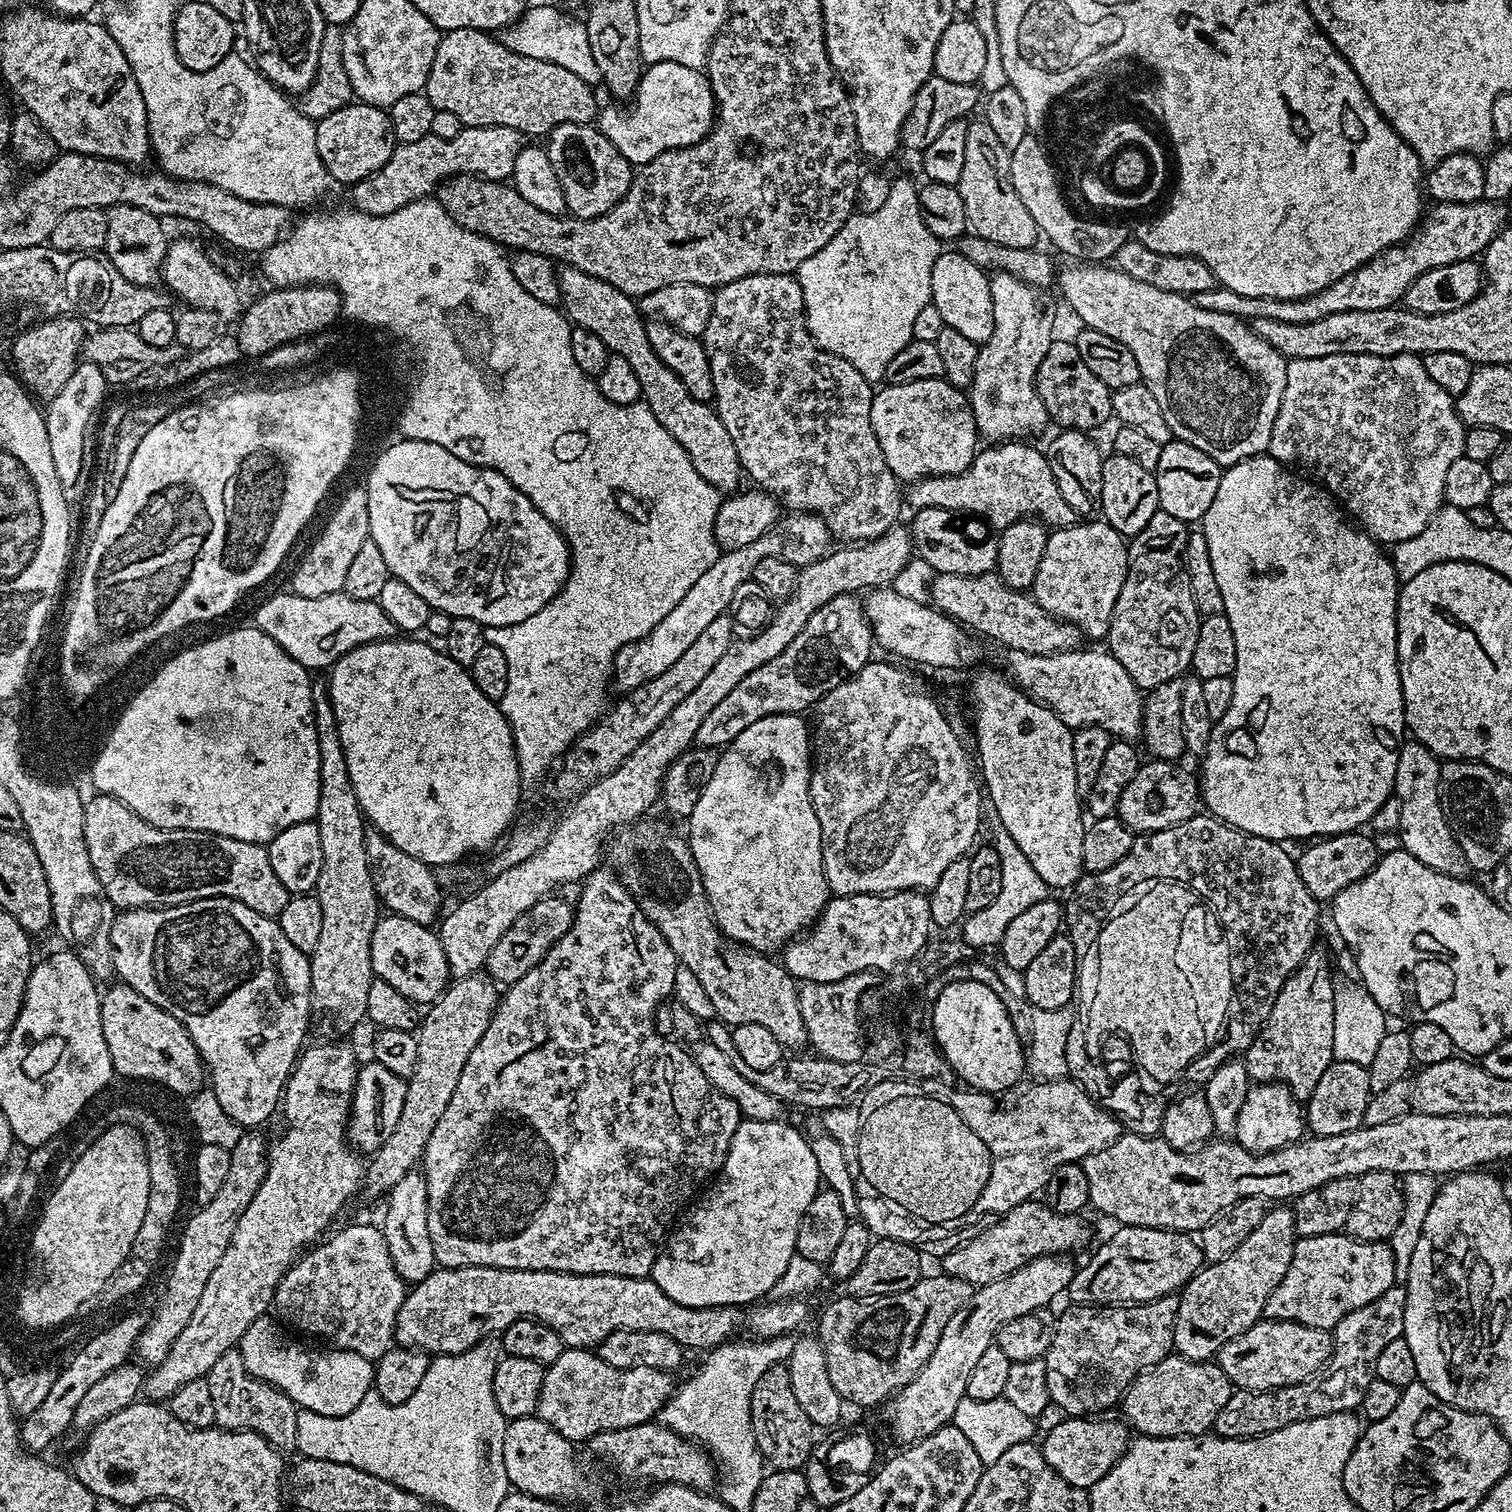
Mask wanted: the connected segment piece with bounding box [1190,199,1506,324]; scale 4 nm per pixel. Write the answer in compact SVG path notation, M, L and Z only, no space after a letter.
M1476 200L1472 204L1442 204L1427 209L1426 215L1409 234L1403 244L1387 248L1373 260L1363 264L1358 270L1338 278L1330 286L1312 296L1297 300L1278 298L1246 298L1246 294L1234 294L1229 288L1216 287L1203 294L1194 294L1191 300L1202 310L1214 310L1218 314L1238 316L1245 322L1258 318L1270 318L1278 322L1318 322L1330 314L1342 314L1346 310L1382 310L1399 305L1404 292L1422 274L1438 266L1446 266L1459 260L1476 260L1490 246L1506 223L1503 203L1495 200Z

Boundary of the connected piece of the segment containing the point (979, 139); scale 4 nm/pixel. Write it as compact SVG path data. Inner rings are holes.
M982 118L973 119L968 124L966 159L958 187L966 205L969 229L975 235L998 242L998 246L1011 248L1036 248L1041 243L1040 227L1034 222L1030 210L1026 210L1022 198L1018 198L1018 190L1014 190L1014 182L1010 178L1009 149L1002 146L994 130Z

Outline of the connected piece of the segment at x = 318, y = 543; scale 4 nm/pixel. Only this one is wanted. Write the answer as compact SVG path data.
M367 487L352 488L336 504L336 509L328 516L324 529L316 536L316 541L308 548L304 561L296 568L292 576L290 590L302 598L322 598L322 594L334 594L344 591L348 567L362 542L370 539L370 502Z

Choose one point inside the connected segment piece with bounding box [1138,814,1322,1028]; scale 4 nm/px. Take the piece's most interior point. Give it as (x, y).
(1268, 916)

